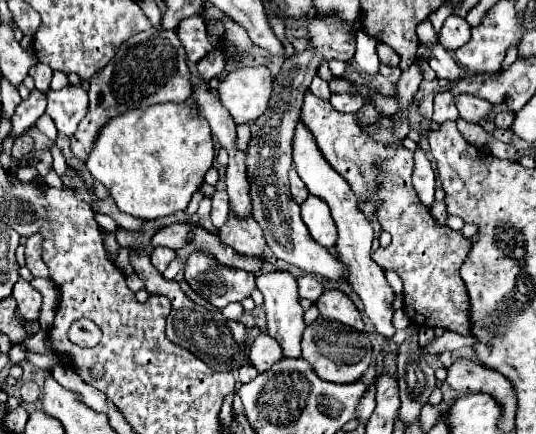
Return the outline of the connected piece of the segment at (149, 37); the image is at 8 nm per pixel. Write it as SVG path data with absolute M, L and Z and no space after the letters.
M149 29L137 33L135 37L127 39L117 55L91 79L89 89L89 111L85 119L79 123L77 131L73 133L73 155L85 163L93 143L97 141L97 133L105 123L129 109L145 109L157 103L181 103L191 95L191 75L185 63L185 49L175 31L165 29Z

